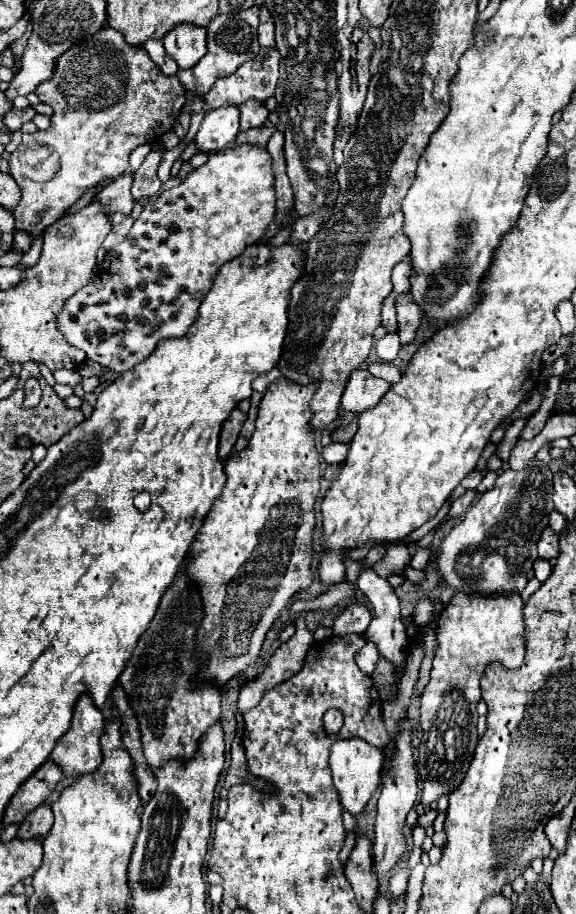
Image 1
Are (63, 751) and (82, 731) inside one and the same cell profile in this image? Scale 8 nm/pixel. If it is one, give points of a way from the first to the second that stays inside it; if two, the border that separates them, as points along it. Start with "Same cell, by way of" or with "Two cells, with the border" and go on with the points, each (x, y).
Same cell, by way of (68, 738)

